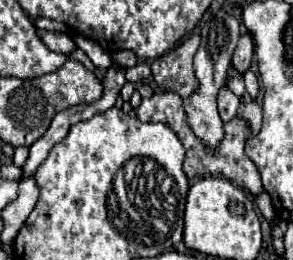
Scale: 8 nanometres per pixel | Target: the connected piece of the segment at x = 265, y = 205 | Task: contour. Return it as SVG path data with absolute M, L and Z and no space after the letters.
M263 191L261 195L257 195L257 207L259 207L259 211L263 213L263 217L269 221L271 217L273 217L273 205L271 205L271 197Z

